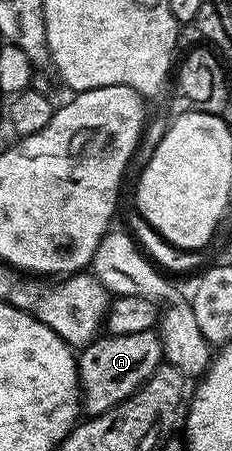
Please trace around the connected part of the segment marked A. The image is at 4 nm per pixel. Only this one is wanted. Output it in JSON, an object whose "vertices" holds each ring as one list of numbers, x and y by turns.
{"vertices":[[154,330,132,332,128,336,106,334,81,347,77,360,80,406,90,416,103,414,132,396,164,362,161,340]]}

